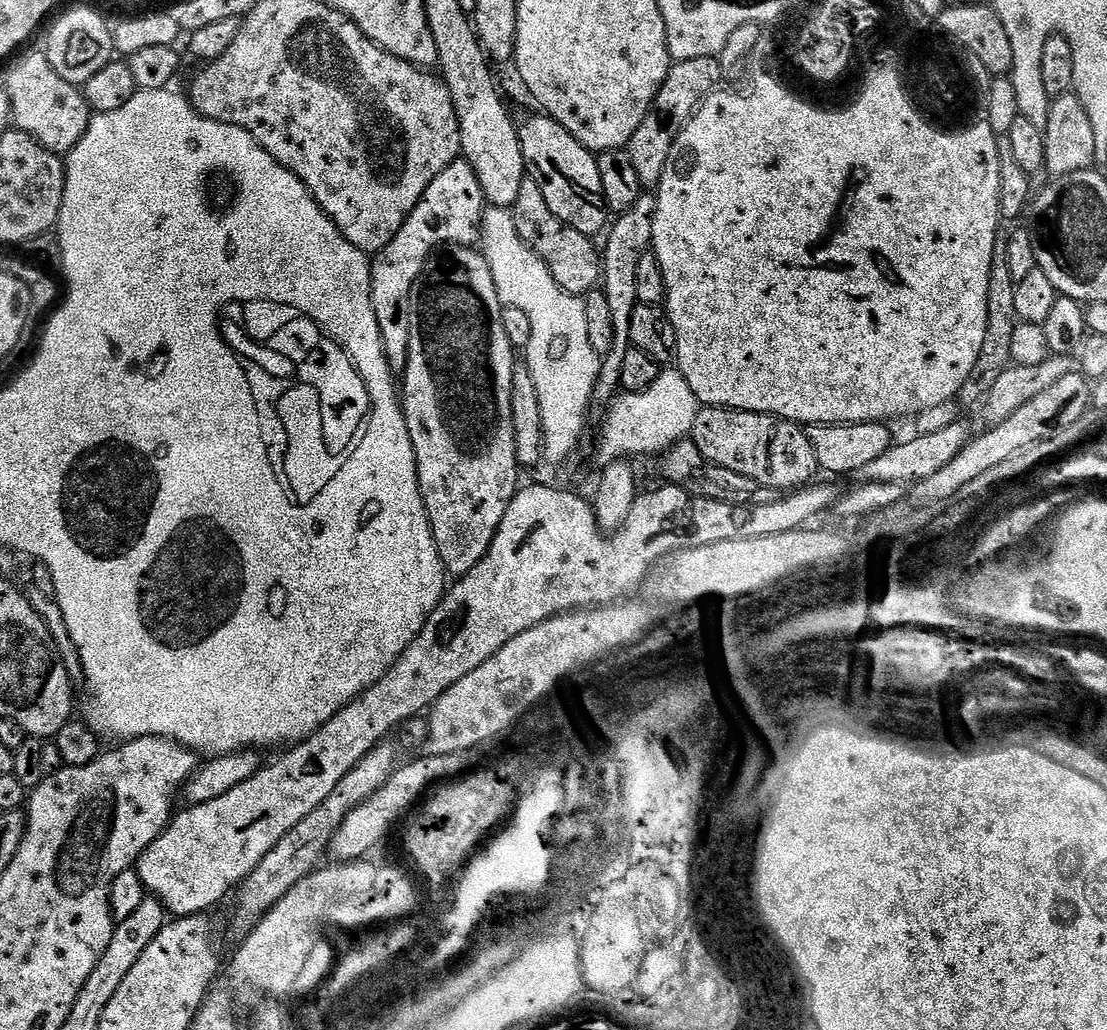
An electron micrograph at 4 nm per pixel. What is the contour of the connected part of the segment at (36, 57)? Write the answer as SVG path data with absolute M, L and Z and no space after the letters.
M43 51L25 54L24 69L13 74L12 85L7 85L6 91L10 97L11 123L27 136L33 136L46 150L67 154L86 134L90 109L83 91L66 82L66 78L50 66Z

